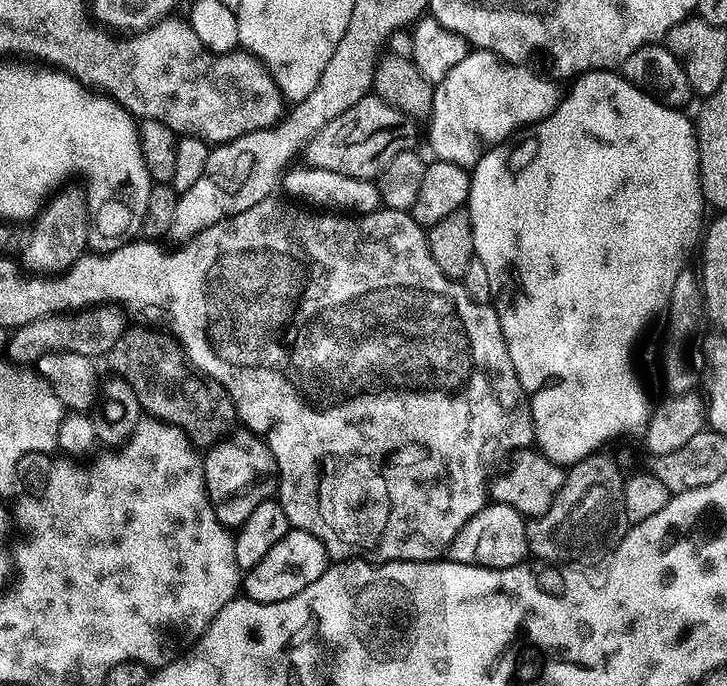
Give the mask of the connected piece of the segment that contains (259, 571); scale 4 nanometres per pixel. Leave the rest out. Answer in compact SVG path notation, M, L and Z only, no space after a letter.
M289 530L282 538L282 542L278 542L278 546L274 546L274 550L270 550L270 554L262 558L262 562L258 562L258 566L243 573L243 595L254 602L267 604L294 598L294 594L306 590L310 582L318 582L320 575L328 569L329 563L327 550L322 546L322 542L318 542L318 538L314 538L314 534Z

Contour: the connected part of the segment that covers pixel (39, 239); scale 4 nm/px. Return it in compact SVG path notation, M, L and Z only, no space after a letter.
M83 187L64 188L53 191L44 201L44 207L36 213L32 228L32 247L26 257L36 270L63 270L73 264L79 256L85 255L89 247L90 221L88 219L88 198Z

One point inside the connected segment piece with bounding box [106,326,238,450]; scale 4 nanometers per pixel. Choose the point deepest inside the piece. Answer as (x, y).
(168, 388)

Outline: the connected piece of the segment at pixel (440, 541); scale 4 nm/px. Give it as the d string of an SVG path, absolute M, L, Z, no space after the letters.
M406 442L406 444L386 452L384 456L380 456L378 466L374 466L376 488L384 488L386 514L382 518L384 522L378 530L378 536L372 540L374 544L360 548L360 558L369 562L387 562L389 560L434 560L434 554L443 557L448 550L446 542L450 542L450 538L454 538L458 534L458 526L462 526L462 522L466 522L466 518L469 518L469 516L464 516L458 520L458 518L450 516L450 508L454 504L450 472L446 472L442 468L442 466L446 466L442 462L442 456L434 456L434 450L426 450L426 446L428 444L416 444L416 442L408 444Z

